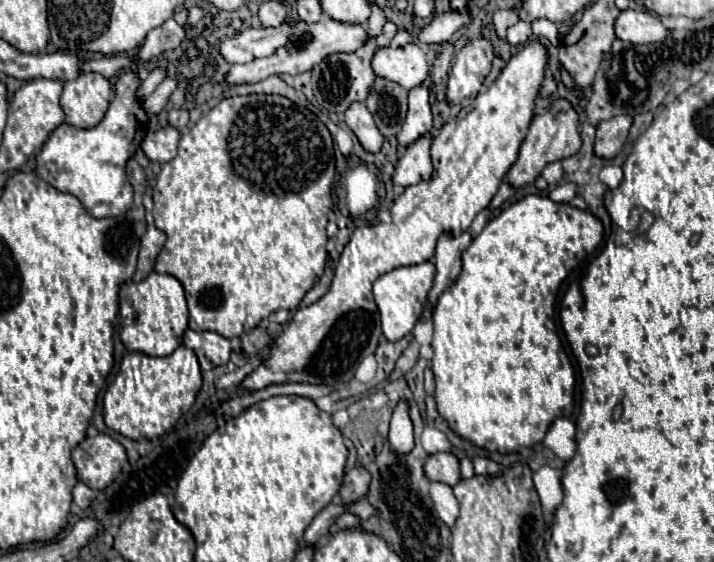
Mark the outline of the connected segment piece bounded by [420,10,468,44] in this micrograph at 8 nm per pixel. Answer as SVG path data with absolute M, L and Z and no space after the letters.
M448 12L448 14L436 14L426 28L420 30L420 40L426 44L446 42L458 28L462 28L468 22L468 18L460 12Z

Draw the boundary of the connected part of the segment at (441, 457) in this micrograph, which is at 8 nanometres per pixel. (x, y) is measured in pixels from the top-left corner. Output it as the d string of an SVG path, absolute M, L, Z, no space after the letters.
M436 452L428 456L424 470L430 480L444 482L448 486L454 486L454 482L460 478L460 464L452 452Z

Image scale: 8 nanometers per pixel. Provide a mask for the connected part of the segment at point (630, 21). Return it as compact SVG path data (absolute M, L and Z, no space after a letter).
M626 8L614 22L616 36L630 44L646 44L646 42L662 42L666 38L668 28L662 20L654 18L646 10L632 10Z

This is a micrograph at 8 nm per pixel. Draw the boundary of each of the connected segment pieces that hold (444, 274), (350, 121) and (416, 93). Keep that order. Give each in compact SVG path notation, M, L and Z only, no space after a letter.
M462 232L460 236L452 236L452 234L442 234L438 238L438 246L436 246L436 278L434 278L434 286L428 294L428 302L426 308L422 312L422 318L428 316L428 306L436 302L436 298L442 294L442 290L446 290L446 286L450 286L460 270L462 270L462 260L460 254L462 250L466 250L466 246L470 246L472 236L468 232Z
M352 102L350 108L344 114L344 122L348 124L348 128L358 136L360 144L368 150L368 152L378 152L384 136L378 132L372 114L368 112L364 102Z
M414 86L408 94L408 116L398 134L398 142L408 146L410 142L418 140L432 128L432 110L428 104L428 88Z

